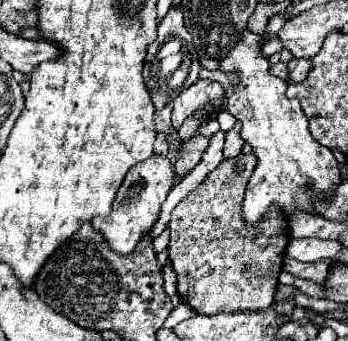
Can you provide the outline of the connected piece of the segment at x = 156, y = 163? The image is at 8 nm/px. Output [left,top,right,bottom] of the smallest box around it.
[92,157,174,255]

